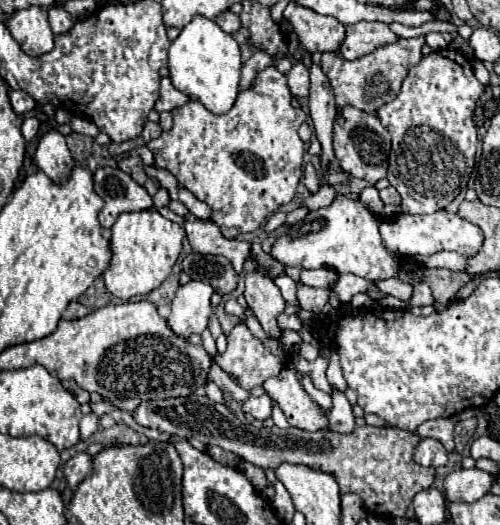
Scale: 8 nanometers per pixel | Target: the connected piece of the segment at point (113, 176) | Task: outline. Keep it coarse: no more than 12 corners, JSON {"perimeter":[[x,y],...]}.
{"perimeter":[[120,168],[94,172],[108,232],[122,212],[152,208],[152,196]]}

